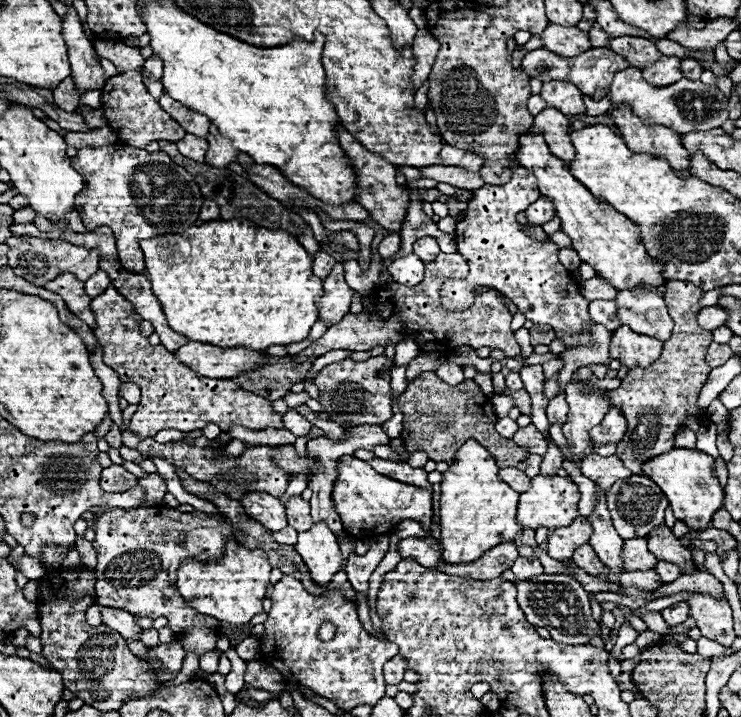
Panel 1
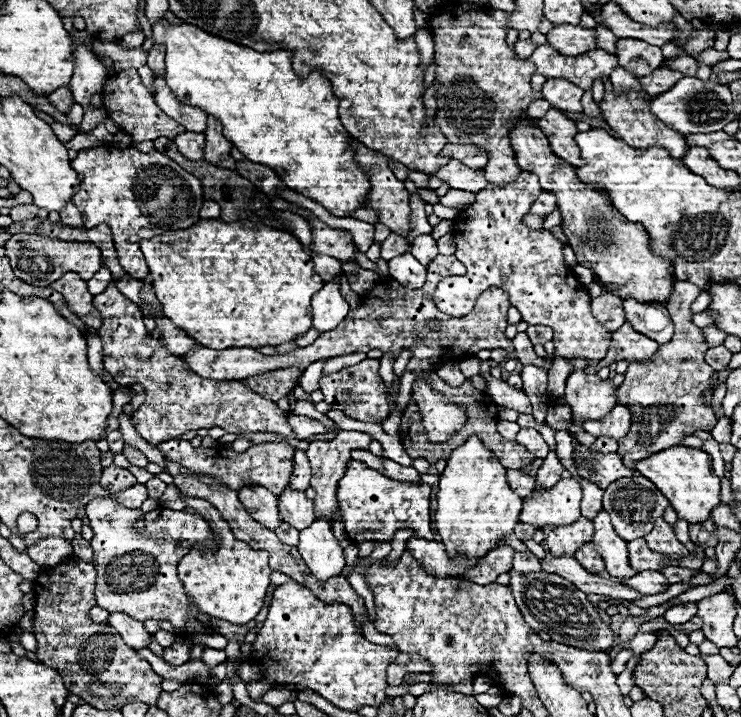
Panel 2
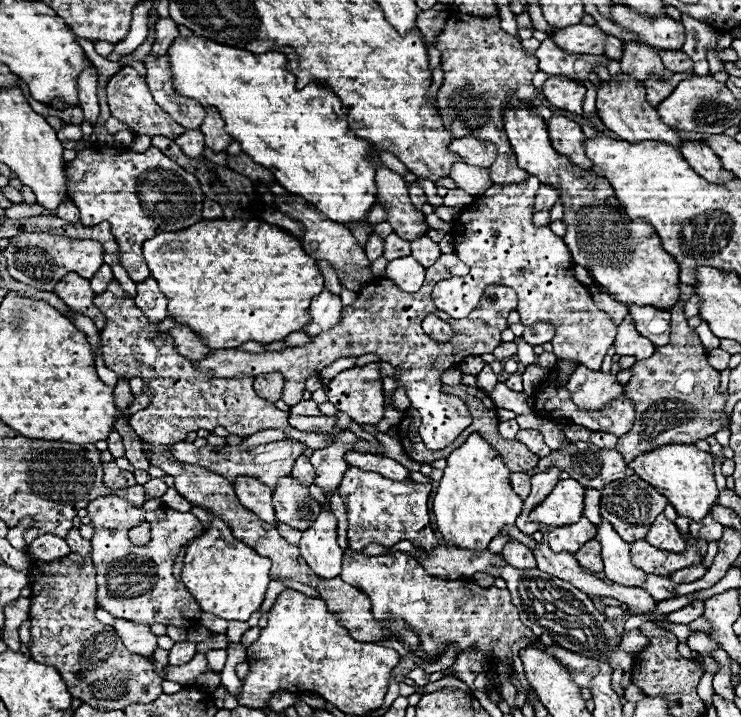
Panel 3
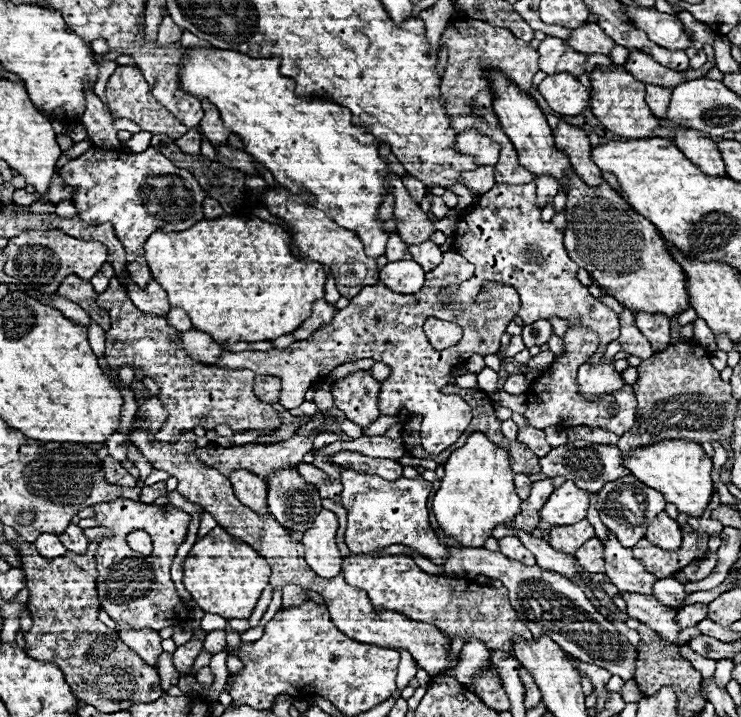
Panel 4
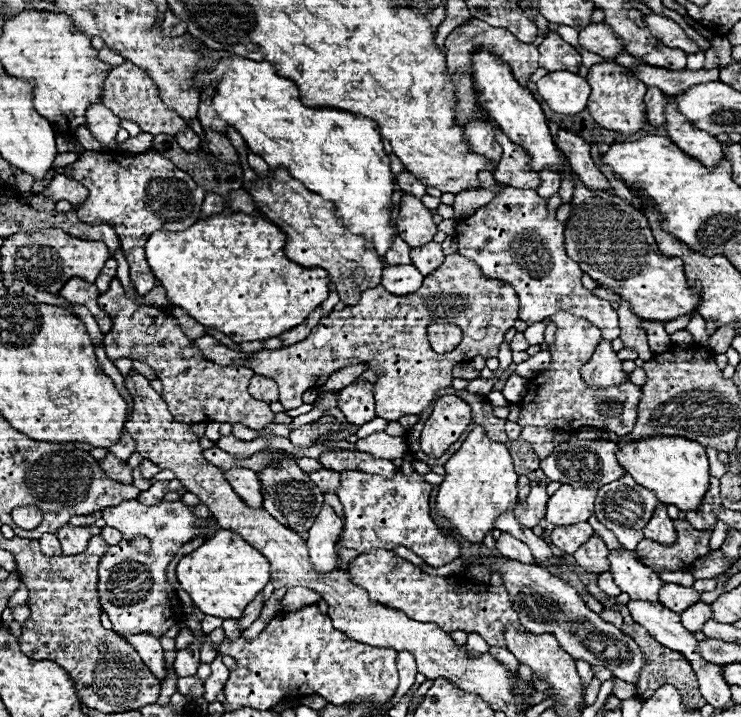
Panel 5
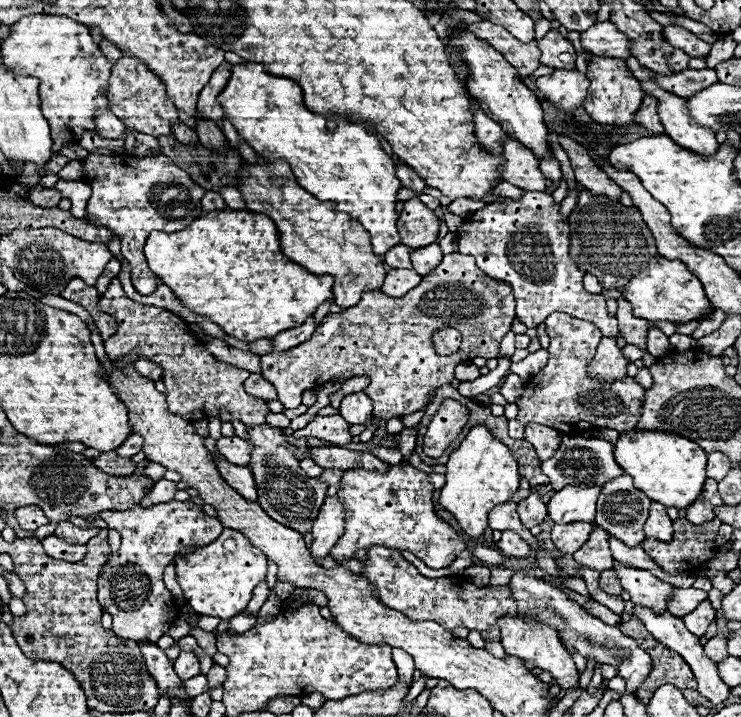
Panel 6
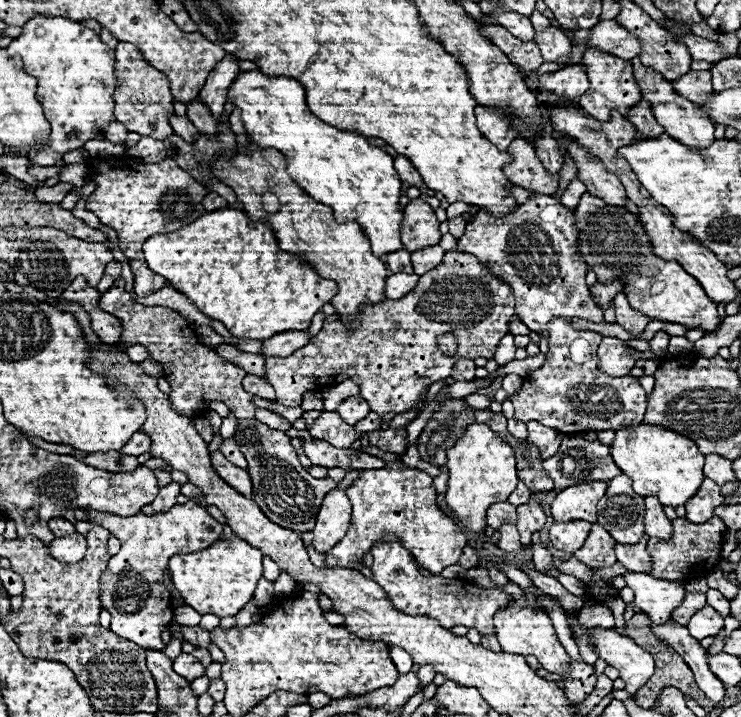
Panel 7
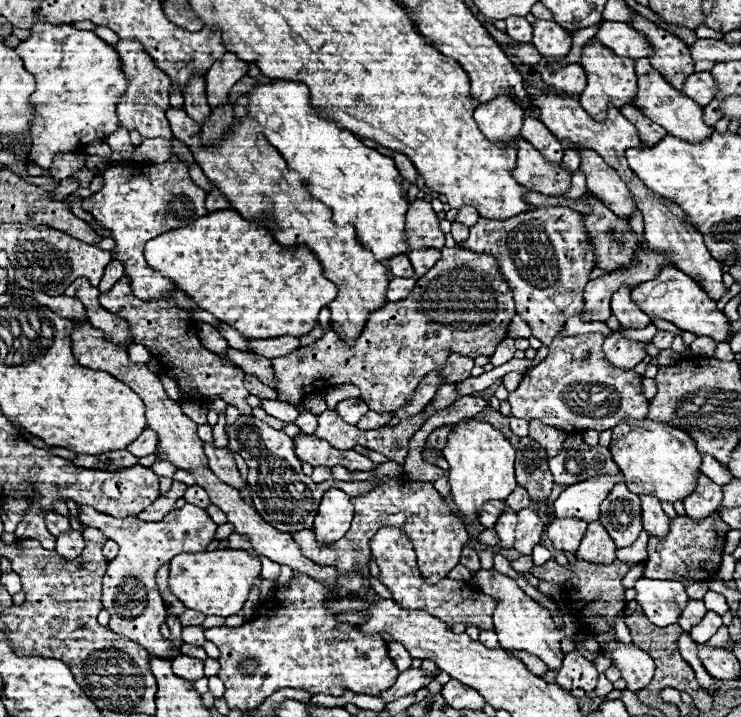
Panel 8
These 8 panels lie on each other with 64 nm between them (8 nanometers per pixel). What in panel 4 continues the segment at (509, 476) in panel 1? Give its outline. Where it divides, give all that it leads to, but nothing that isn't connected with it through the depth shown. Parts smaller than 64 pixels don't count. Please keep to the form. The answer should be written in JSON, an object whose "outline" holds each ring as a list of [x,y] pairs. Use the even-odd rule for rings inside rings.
{"outline":[[[516,474],[516,476],[514,476],[514,486],[516,486],[518,496],[524,500],[524,498],[528,496],[528,492],[530,492],[532,482],[530,482],[530,478],[528,478],[526,474]]]}

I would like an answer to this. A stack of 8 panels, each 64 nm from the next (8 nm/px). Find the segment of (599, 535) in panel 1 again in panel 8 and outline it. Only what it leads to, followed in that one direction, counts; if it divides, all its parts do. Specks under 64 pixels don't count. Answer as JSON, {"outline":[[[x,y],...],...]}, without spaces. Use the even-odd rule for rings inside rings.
{"outline":[[[642,576],[634,582],[634,590],[642,612],[658,628],[676,624],[680,608],[688,602],[686,588],[676,580],[650,580]]]}

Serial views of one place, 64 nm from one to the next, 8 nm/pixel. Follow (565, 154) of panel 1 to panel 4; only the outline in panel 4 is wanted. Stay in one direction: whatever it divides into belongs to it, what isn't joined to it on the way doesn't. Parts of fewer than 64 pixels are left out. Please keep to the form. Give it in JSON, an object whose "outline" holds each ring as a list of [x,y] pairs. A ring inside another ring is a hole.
{"outline":[[[558,120],[558,126],[554,130],[554,144],[560,152],[564,152],[570,158],[570,164],[574,166],[576,174],[588,184],[588,186],[598,186],[602,184],[602,174],[588,156],[590,152],[590,142],[588,136],[582,128],[572,126],[564,120]]]}

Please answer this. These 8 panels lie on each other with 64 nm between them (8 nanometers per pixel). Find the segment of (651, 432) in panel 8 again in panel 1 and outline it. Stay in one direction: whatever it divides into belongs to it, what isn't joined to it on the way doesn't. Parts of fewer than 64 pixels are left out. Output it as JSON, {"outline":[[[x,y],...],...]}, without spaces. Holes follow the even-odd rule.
{"outline":[[[672,448],[672,452],[666,452],[666,456],[658,456],[658,460],[644,464],[644,474],[660,486],[660,490],[670,500],[674,516],[682,520],[690,530],[708,528],[714,512],[724,506],[724,490],[718,482],[714,458],[710,454],[688,448]]]}

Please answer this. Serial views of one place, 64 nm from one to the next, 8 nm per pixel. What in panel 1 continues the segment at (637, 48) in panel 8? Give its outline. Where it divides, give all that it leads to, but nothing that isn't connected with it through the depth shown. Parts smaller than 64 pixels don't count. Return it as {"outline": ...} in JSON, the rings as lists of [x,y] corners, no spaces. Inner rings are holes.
{"outline":[[[548,24],[538,36],[542,40],[542,48],[548,48],[558,56],[576,56],[592,48],[588,40],[588,32],[582,32],[576,26]]]}

